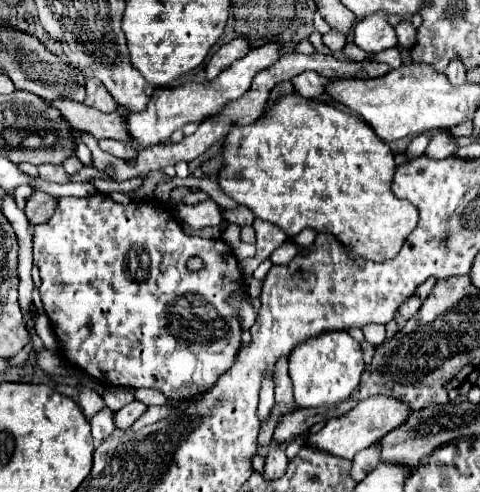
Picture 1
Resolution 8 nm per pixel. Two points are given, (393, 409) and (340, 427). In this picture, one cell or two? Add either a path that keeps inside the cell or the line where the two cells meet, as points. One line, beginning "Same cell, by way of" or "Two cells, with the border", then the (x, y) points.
Same cell, by way of (348, 428)

